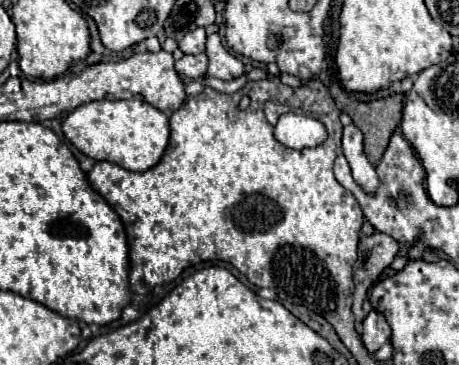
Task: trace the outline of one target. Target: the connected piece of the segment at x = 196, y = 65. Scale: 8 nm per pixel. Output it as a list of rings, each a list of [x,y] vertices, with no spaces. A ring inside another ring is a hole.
[[[196,54],[196,56],[182,56],[176,62],[176,72],[190,78],[190,80],[200,80],[206,76],[208,68],[208,58],[206,54]]]

